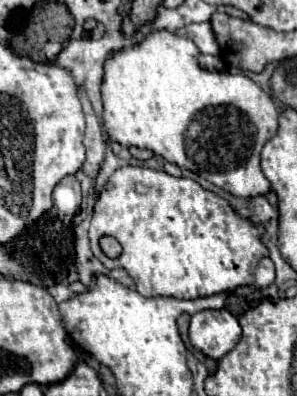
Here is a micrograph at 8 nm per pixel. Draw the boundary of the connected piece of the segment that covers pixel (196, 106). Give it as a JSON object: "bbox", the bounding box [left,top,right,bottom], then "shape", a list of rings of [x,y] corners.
{"bbox":[102,31,278,197],"shape":[[[154,31],[150,37],[146,37],[142,43],[128,47],[128,49],[120,49],[118,53],[114,53],[112,59],[106,61],[104,65],[104,83],[102,83],[102,103],[104,103],[104,113],[102,113],[102,123],[104,123],[104,131],[108,133],[108,137],[112,141],[118,141],[122,147],[140,147],[140,149],[150,149],[154,155],[164,157],[170,163],[176,163],[178,167],[190,169],[202,177],[206,177],[210,183],[218,185],[220,189],[236,195],[236,197],[256,197],[256,195],[266,195],[270,191],[270,183],[264,177],[262,169],[260,169],[260,151],[264,147],[264,143],[268,139],[272,139],[272,135],[276,135],[278,131],[278,111],[274,109],[274,101],[272,97],[260,89],[252,79],[248,79],[242,73],[228,73],[228,71],[206,71],[198,65],[198,47],[188,39],[188,37],[180,37],[168,31]]]}

